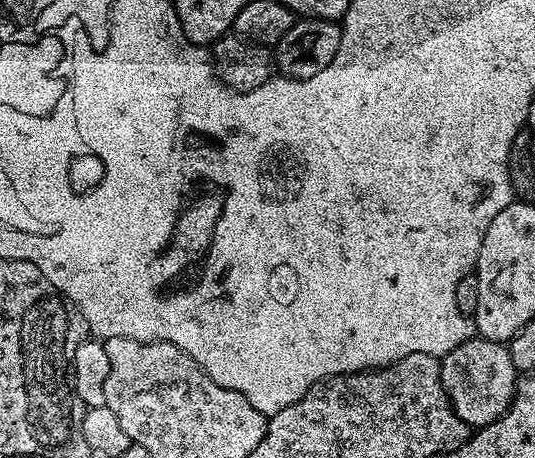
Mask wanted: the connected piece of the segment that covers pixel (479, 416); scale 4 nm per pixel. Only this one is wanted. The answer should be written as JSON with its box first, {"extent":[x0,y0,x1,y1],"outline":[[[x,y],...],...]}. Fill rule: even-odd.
{"extent":[439,337,517,429],"outline":[[[476,337],[457,345],[457,349],[442,356],[439,376],[451,408],[472,429],[497,421],[511,408],[515,399],[517,372],[513,357],[509,357],[507,346],[497,341]]]}

